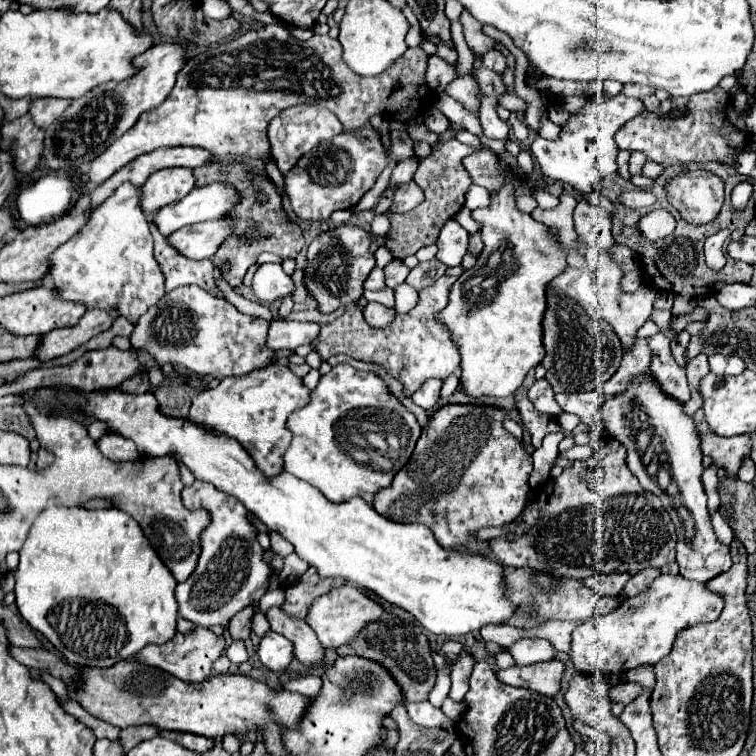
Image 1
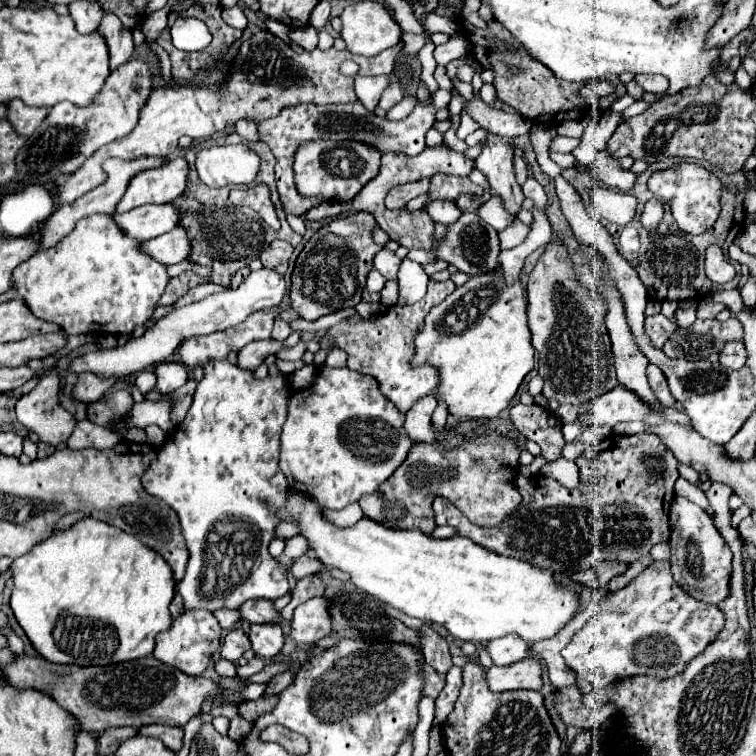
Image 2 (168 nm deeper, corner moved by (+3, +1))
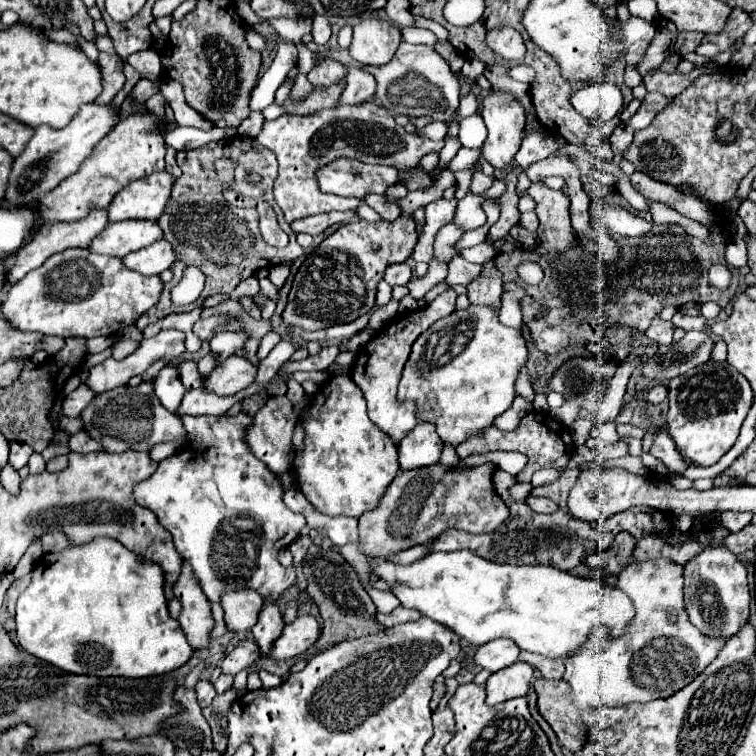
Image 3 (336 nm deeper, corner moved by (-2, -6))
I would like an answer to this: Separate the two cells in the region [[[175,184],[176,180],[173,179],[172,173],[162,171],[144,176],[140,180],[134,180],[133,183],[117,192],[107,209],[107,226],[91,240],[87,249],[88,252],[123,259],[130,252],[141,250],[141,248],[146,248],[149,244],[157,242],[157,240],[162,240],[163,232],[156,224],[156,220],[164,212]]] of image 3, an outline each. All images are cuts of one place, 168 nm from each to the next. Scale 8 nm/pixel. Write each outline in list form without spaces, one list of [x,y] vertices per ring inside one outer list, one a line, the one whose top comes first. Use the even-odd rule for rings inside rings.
[[[157,172],[125,186],[109,204],[108,223],[125,220],[151,220],[161,217],[171,198],[176,180],[172,173]]]
[[[125,220],[107,223],[105,229],[91,240],[87,250],[94,254],[123,259],[130,252],[141,250],[157,240],[162,240],[162,234],[156,221]]]

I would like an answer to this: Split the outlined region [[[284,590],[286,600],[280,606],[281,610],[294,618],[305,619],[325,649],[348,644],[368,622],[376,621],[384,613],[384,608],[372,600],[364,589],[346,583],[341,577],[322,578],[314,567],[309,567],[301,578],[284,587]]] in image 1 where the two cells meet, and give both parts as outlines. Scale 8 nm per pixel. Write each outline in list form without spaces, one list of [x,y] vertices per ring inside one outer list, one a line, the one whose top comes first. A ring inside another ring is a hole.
[[[309,567],[301,578],[290,583],[290,586],[284,587],[286,600],[280,606],[281,610],[294,618],[304,620],[316,597],[327,594],[345,583],[346,580],[341,577],[322,578],[317,569]]]
[[[350,583],[335,588],[327,594],[318,596],[311,603],[311,607],[304,618],[305,622],[315,632],[320,645],[325,649],[338,648],[342,644],[348,644],[351,639],[361,631],[368,622],[376,621],[384,613],[384,608],[372,600],[364,591]]]

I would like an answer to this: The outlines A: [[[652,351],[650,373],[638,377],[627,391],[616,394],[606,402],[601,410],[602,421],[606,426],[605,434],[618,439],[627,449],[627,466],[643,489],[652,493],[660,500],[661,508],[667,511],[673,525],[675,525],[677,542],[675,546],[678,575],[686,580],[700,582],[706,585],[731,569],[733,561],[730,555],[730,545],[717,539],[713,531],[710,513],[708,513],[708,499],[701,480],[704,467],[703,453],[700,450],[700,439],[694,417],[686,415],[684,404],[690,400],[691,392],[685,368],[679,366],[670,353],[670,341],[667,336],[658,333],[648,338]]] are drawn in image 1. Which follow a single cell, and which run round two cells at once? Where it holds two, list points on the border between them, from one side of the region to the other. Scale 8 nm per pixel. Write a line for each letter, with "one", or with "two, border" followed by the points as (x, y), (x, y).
A: two, border (650, 372), (651, 378), (660, 389), (683, 404)

